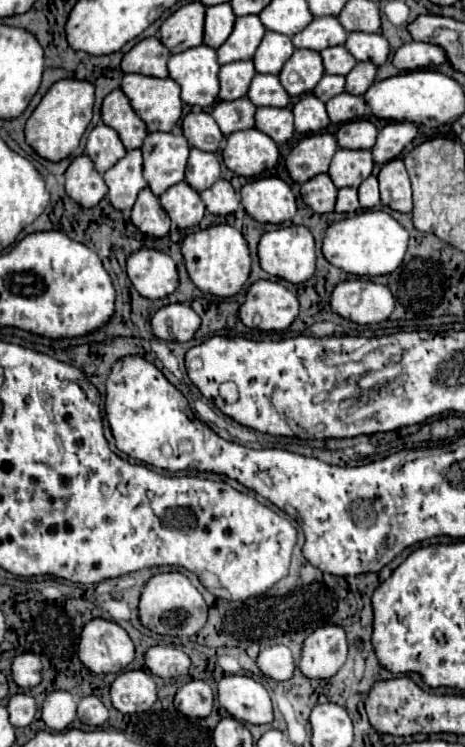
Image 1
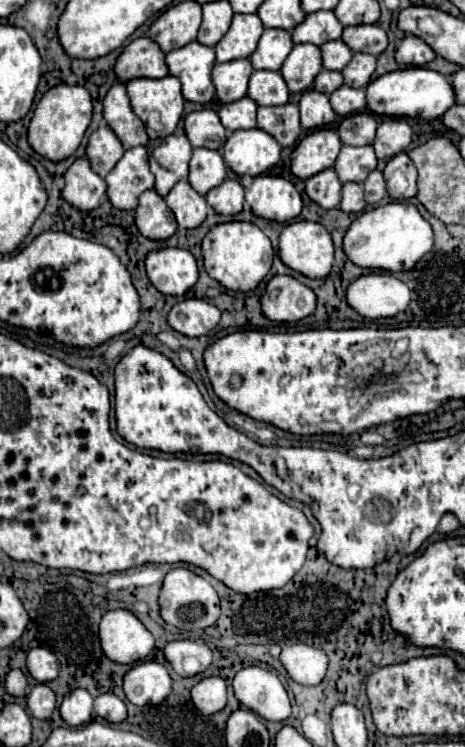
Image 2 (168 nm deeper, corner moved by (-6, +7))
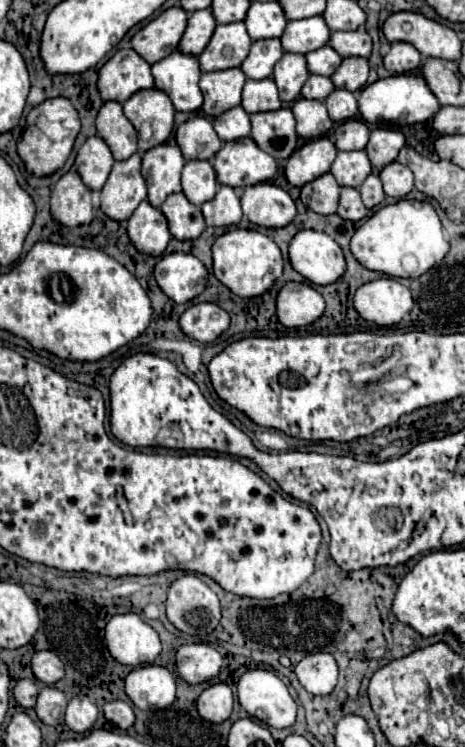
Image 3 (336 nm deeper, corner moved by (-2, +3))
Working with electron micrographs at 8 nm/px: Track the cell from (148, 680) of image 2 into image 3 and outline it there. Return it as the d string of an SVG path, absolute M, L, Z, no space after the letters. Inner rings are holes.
M141 666L125 678L125 692L141 708L167 708L175 700L175 678L163 666Z

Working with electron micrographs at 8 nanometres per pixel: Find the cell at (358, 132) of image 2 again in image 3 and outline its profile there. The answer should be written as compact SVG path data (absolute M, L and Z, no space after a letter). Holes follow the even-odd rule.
M347 120L335 128L333 142L337 150L365 150L369 140L369 128L361 120Z

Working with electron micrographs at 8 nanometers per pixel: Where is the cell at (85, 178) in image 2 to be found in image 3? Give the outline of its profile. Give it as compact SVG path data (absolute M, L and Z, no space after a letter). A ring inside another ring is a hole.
M75 170L59 178L51 190L51 216L63 226L83 226L93 220L91 190Z

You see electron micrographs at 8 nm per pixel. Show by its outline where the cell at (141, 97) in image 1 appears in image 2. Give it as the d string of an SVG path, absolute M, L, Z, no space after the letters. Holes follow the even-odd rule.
M165 76L165 78L133 78L133 80L127 82L127 92L129 92L129 98L131 98L131 108L143 120L150 140L164 138L167 134L175 132L175 126L181 120L183 104L185 104L185 98L181 94L181 82L175 76ZM150 116L158 117L160 124L162 124L161 131L156 131L154 126L147 125Z

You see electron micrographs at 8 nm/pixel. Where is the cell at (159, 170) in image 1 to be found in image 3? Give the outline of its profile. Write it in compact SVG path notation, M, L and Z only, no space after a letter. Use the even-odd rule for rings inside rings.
M159 144L143 154L141 174L147 184L147 200L159 208L169 194L181 192L181 168L185 158L177 144Z

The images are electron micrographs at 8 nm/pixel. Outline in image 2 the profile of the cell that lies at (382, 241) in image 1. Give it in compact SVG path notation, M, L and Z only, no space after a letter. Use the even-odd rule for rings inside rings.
M389 202L385 206L377 206L363 212L359 218L351 222L343 238L343 252L353 264L361 268L389 270L389 272L411 270L415 262L431 250L431 246L433 246L433 230L429 222L419 214L419 210L413 204L401 204L401 202Z

